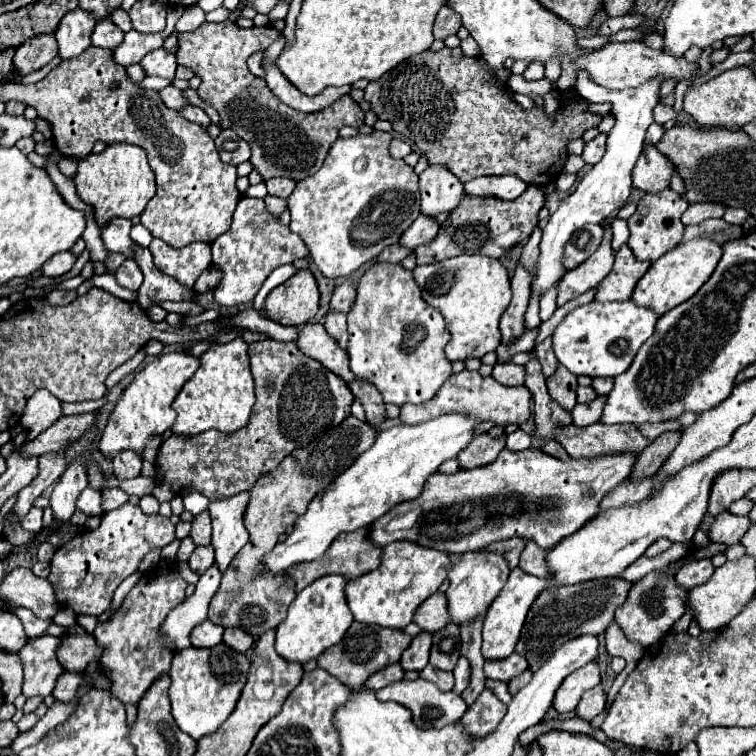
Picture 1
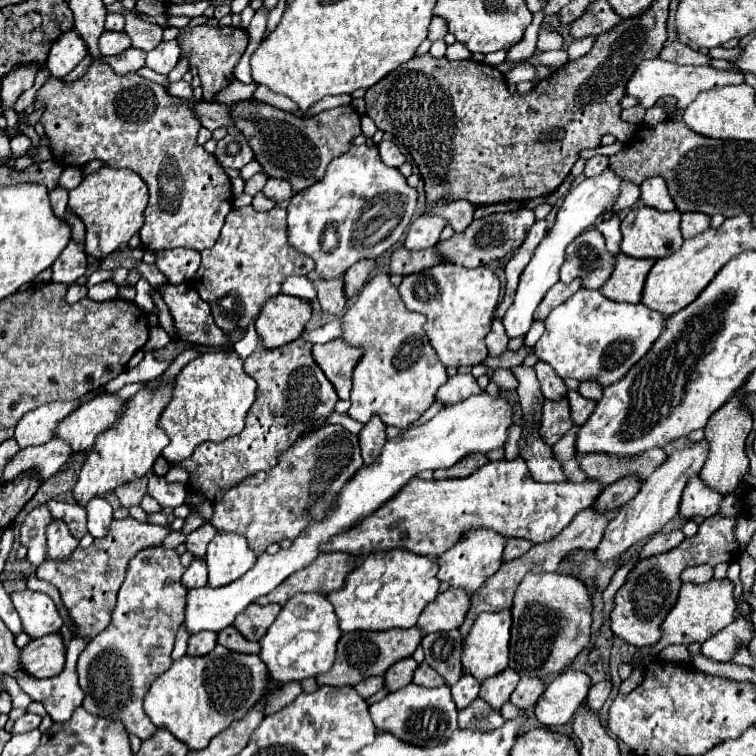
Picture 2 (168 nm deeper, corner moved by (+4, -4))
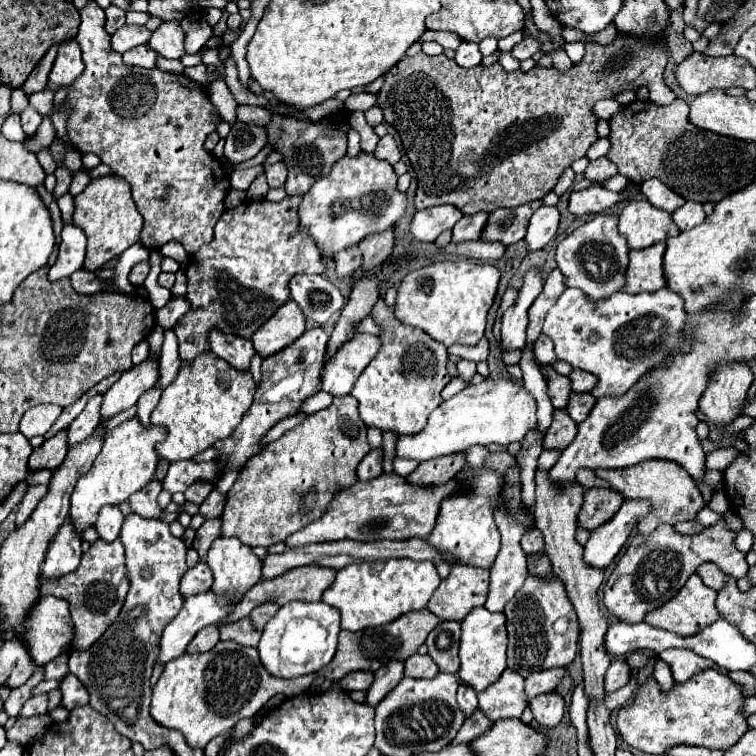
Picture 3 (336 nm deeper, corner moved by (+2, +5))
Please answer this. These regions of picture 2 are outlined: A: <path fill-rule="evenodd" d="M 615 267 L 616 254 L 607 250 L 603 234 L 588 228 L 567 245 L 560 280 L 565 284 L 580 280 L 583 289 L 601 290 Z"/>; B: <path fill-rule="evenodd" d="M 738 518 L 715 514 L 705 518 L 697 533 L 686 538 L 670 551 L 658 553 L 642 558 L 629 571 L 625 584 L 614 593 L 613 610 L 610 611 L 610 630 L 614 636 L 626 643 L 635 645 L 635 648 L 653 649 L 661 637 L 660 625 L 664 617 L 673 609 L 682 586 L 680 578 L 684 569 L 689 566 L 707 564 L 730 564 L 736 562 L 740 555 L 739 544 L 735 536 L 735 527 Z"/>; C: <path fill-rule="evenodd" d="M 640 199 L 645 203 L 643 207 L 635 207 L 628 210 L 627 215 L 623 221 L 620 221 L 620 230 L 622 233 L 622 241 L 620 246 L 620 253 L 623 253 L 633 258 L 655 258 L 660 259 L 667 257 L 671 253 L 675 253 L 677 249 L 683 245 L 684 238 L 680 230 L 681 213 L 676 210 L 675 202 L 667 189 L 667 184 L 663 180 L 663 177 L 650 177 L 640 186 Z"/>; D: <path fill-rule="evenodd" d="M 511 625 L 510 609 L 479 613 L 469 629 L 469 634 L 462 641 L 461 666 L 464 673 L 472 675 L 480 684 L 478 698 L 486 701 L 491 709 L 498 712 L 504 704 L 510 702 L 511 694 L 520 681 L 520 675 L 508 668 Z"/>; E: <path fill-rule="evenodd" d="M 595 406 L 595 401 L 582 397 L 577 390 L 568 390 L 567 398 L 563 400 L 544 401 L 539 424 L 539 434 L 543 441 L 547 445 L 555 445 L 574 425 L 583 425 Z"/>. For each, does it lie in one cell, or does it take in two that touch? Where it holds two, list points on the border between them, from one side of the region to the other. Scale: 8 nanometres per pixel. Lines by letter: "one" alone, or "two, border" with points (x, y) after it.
A: one
B: one
C: two, border (645, 206), (659, 211), (676, 211)
D: two, border (508, 668), (490, 676), (480, 684)
E: two, border (567, 398), (567, 407), (570, 410), (570, 418), (574, 424)

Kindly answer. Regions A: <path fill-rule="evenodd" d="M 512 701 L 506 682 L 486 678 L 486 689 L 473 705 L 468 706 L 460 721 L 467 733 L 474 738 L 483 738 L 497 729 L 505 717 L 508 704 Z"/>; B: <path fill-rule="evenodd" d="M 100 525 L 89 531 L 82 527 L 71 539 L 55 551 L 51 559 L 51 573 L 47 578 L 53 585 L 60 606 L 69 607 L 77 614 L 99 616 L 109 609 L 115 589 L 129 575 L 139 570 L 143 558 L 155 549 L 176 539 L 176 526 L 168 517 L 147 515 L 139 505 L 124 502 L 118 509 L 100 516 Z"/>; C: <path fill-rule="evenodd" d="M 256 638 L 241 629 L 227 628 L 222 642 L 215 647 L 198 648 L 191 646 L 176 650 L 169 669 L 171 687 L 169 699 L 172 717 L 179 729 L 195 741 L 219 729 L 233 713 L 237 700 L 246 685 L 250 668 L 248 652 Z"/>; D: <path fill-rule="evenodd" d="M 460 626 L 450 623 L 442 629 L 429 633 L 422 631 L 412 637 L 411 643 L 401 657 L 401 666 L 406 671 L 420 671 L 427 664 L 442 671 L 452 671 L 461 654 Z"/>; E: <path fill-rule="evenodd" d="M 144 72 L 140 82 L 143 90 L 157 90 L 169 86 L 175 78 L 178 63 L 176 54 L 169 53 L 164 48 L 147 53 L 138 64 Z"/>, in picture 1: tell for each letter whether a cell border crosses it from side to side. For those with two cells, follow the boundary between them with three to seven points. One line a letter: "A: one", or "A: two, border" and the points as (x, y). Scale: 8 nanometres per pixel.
A: two, border (486, 688), (497, 697), (507, 705)
B: one
C: two, border (222, 642), (239, 652), (247, 654)
D: two, border (432, 633), (429, 649), (430, 663)
E: two, border (144, 76), (159, 76), (171, 82)

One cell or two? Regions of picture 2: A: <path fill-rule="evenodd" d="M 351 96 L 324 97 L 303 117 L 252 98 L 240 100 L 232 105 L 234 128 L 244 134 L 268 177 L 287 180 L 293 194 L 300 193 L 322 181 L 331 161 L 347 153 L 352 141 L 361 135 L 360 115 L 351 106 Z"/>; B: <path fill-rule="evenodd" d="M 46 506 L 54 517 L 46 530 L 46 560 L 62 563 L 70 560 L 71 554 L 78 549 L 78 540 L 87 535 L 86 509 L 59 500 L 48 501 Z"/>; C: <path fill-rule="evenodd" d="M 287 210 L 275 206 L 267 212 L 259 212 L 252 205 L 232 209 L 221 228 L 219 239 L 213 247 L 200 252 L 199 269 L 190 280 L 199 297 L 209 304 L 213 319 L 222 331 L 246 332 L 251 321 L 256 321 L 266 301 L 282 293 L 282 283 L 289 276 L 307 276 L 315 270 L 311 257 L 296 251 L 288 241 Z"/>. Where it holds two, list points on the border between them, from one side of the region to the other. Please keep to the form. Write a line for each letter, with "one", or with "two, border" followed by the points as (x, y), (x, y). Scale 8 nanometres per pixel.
A: two, border (350, 104), (325, 107), (311, 116), (303, 117)
B: two, border (54, 518), (59, 518), (66, 525), (68, 531), (78, 539)
C: one

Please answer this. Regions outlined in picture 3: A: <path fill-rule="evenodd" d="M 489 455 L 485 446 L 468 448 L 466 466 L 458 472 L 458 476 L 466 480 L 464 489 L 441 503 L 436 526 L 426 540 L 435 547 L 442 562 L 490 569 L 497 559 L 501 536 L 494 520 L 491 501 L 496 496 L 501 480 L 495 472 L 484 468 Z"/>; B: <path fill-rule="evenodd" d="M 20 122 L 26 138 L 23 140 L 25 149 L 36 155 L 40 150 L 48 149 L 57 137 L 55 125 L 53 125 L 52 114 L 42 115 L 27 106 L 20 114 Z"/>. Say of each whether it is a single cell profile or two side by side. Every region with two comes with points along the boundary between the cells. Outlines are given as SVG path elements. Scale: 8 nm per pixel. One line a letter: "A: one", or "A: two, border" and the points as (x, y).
A: one
B: two, border (44, 115), (35, 131), (26, 137)

